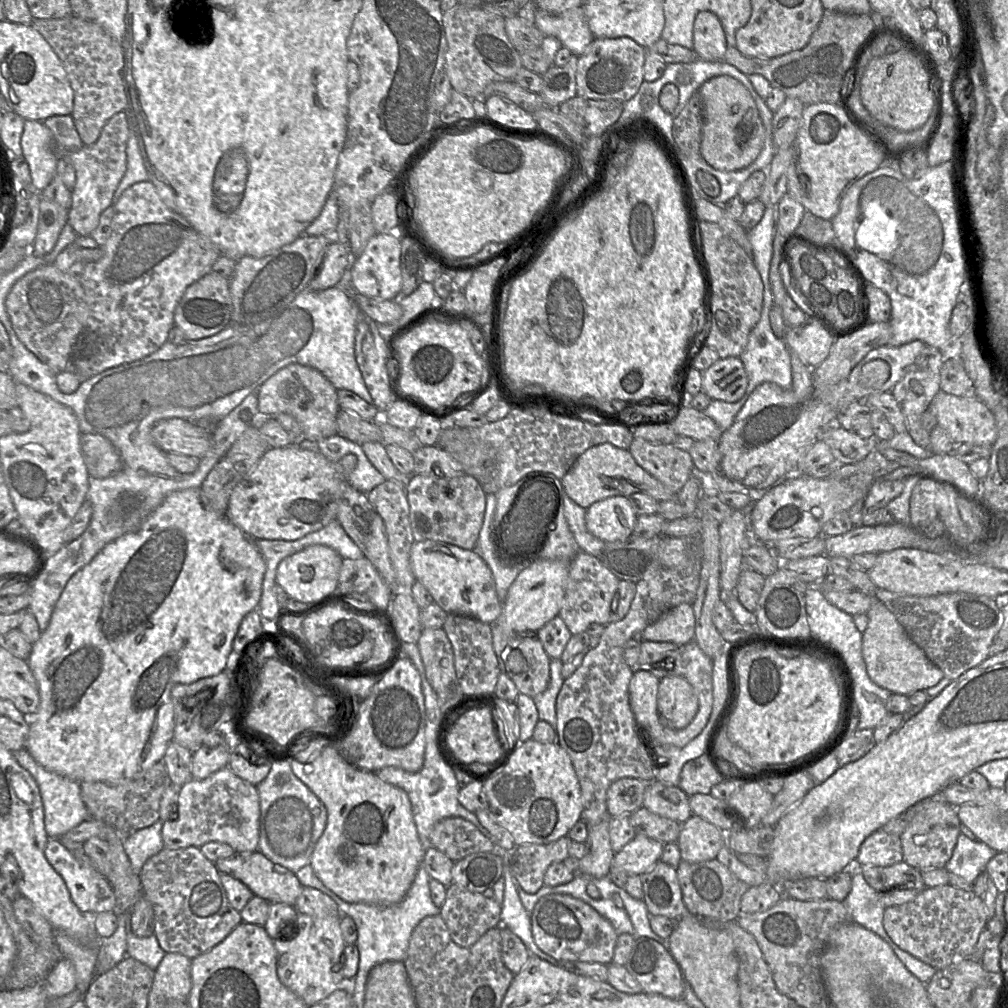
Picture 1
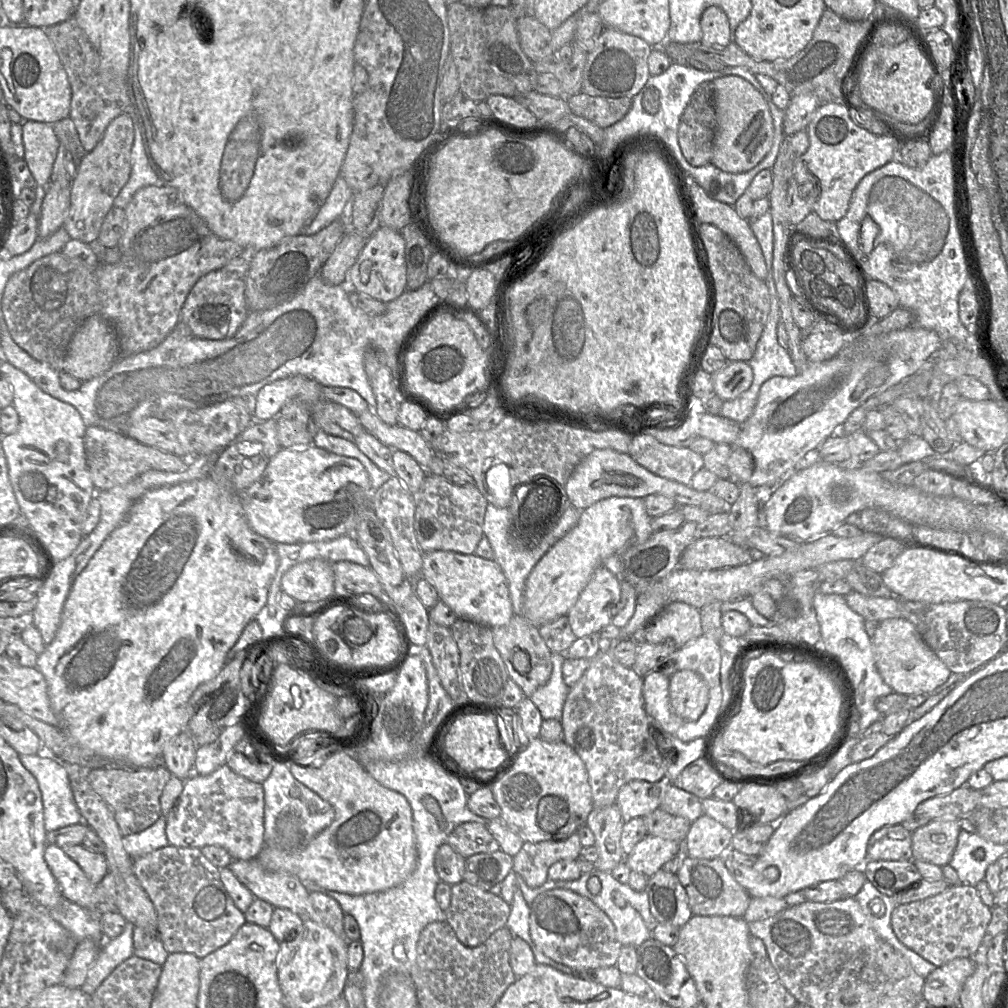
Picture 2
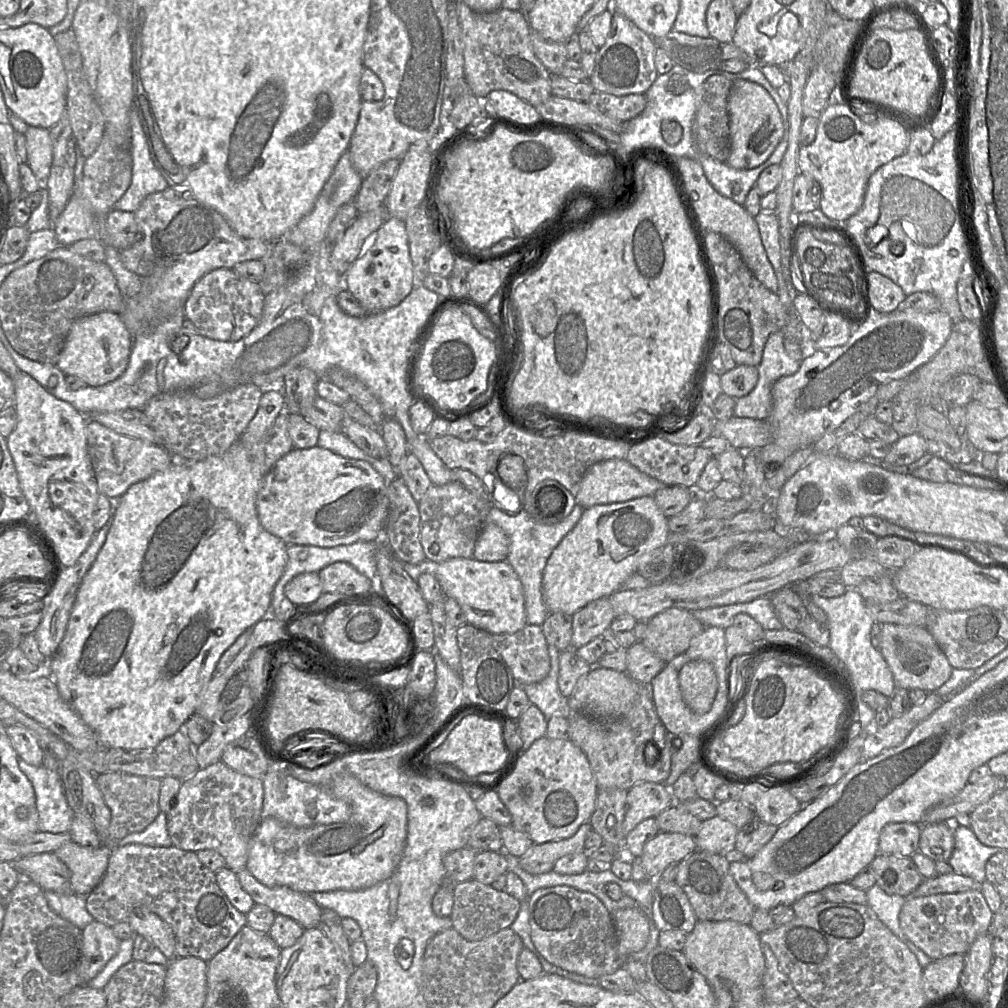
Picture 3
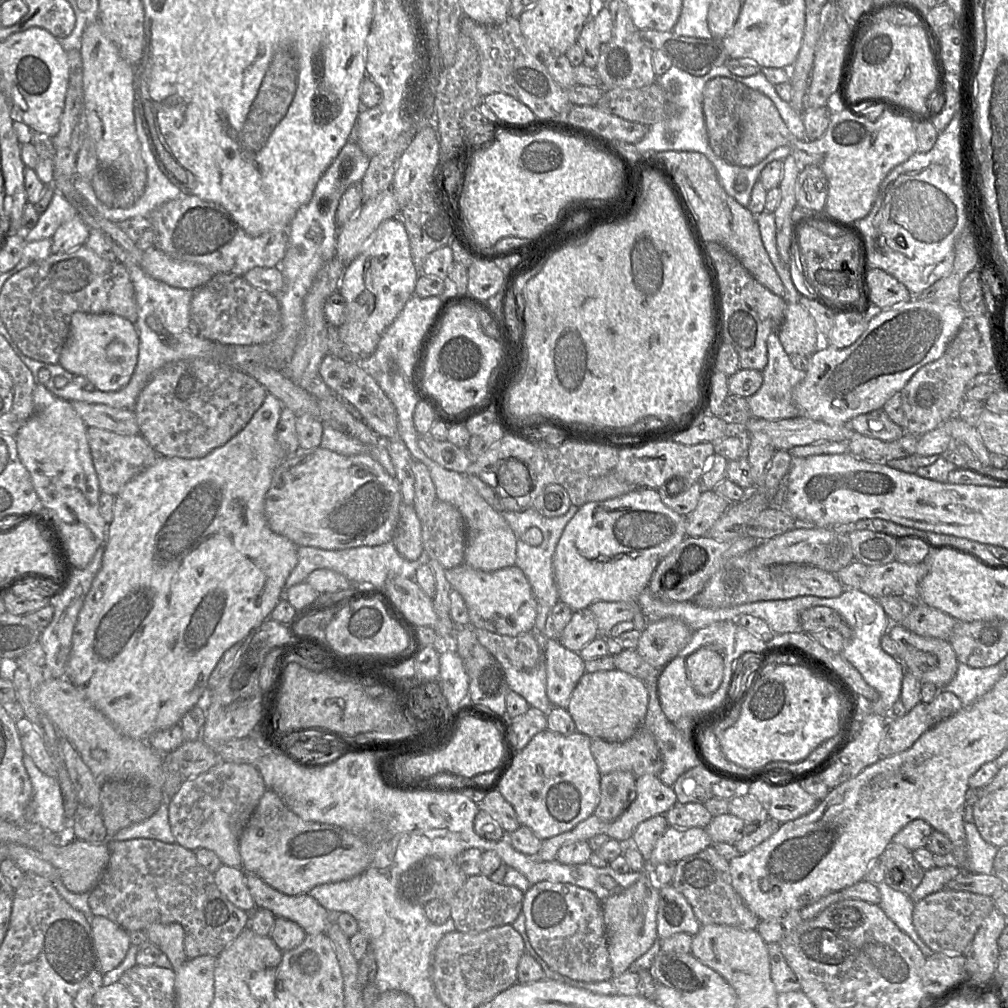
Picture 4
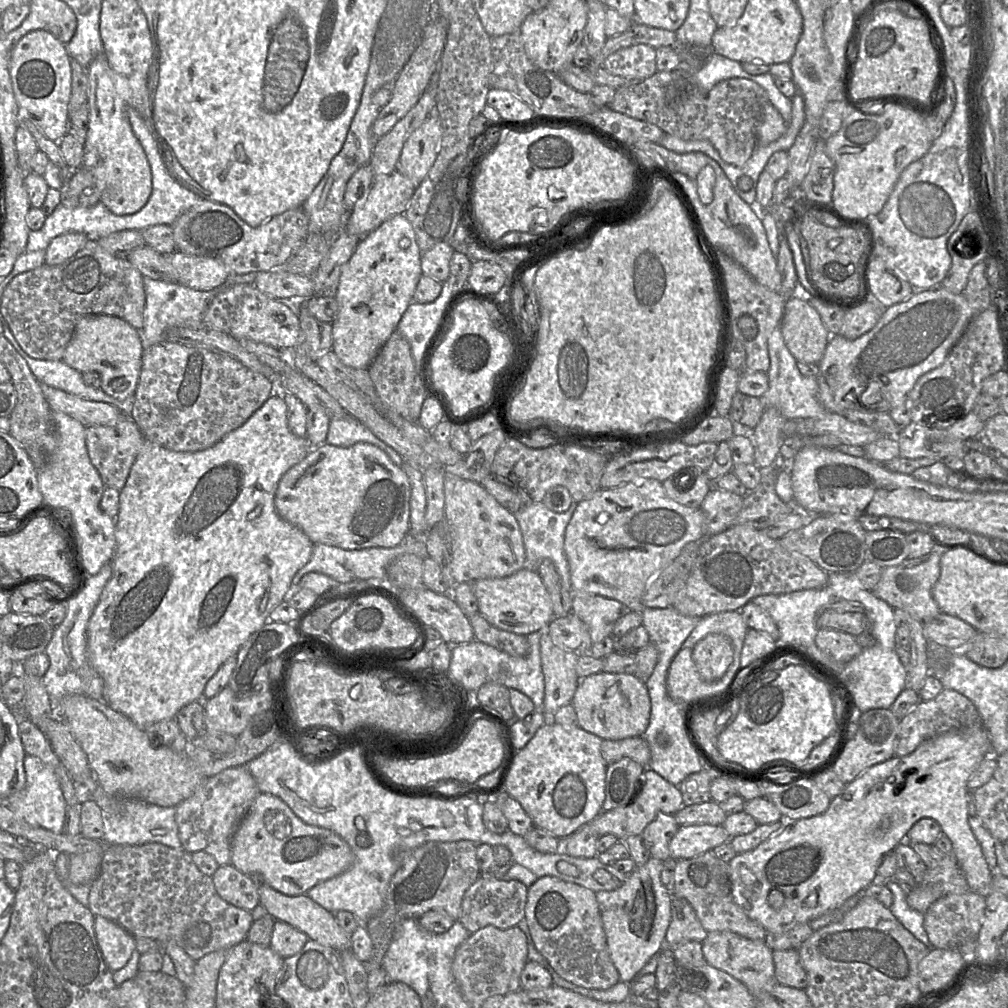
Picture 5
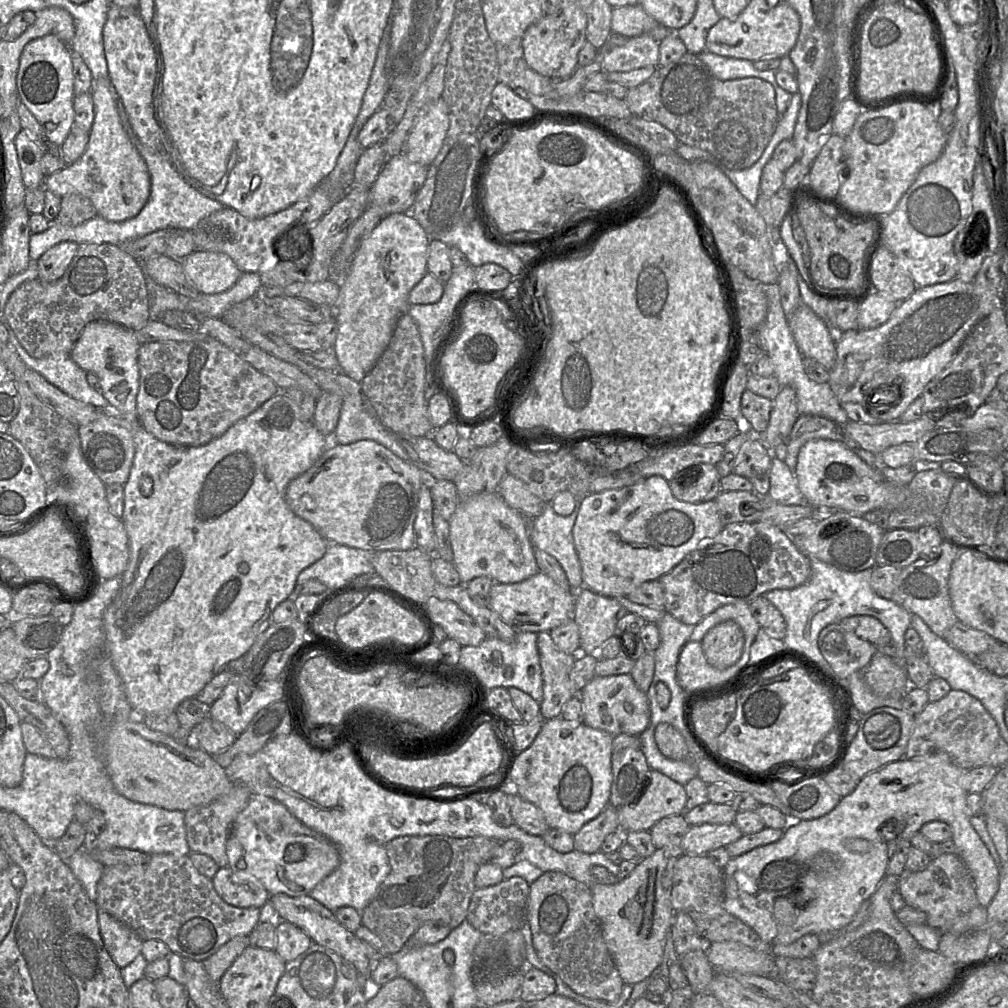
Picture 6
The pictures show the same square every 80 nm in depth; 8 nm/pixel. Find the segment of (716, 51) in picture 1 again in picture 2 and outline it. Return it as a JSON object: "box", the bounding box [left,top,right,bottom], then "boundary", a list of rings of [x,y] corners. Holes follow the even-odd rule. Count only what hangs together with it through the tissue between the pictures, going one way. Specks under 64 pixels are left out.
{"box":[700,7,731,49],"boundary":[[[707,7],[701,15],[700,26],[702,44],[717,49],[723,49],[730,44],[731,30],[728,17],[720,7]]]}

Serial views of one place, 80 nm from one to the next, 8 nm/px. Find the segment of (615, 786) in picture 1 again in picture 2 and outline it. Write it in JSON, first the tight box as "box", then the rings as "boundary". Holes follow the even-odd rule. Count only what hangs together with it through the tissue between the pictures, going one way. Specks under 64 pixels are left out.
{"box":[616,780,663,822],"boundary":[[[632,780],[618,791],[616,804],[624,822],[635,817],[645,817],[659,809],[662,801],[663,783]]]}

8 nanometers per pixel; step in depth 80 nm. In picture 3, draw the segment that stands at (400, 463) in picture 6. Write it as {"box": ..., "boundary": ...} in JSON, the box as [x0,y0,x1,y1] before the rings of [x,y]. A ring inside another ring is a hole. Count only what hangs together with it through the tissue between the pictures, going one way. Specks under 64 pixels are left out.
{"box":[256,446,388,548],"boundary":[[[314,446],[294,448],[280,458],[264,476],[256,499],[260,525],[287,545],[331,548],[356,542],[375,542],[388,516],[387,485],[382,476],[366,461],[342,457]]]}

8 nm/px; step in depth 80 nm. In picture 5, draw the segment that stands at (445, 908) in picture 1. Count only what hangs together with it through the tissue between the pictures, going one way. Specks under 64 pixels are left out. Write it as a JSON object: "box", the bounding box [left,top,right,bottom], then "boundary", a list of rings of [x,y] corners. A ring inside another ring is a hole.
{"box":[458,876,528,934],"boundary":[[[480,876],[463,897],[462,913],[458,921],[471,934],[487,926],[499,929],[514,927],[525,917],[528,888],[518,880],[498,880],[493,876]]]}

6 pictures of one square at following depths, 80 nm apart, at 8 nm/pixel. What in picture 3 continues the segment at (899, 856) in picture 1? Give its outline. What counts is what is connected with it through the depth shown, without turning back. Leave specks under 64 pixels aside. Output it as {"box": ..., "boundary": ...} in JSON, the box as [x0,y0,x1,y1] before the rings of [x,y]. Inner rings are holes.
{"box":[878,823,922,857],"boundary":[[[889,823],[881,831],[878,854],[911,857],[919,850],[922,826],[916,823]]]}

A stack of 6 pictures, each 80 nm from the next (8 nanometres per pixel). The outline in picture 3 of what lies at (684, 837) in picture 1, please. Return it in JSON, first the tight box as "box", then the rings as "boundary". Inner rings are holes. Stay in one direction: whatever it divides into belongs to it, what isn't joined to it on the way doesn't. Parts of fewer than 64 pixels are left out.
{"box":[694,816,738,854],"boundary":[[[719,816],[705,820],[694,836],[697,851],[724,854],[733,850],[738,832],[735,825]]]}

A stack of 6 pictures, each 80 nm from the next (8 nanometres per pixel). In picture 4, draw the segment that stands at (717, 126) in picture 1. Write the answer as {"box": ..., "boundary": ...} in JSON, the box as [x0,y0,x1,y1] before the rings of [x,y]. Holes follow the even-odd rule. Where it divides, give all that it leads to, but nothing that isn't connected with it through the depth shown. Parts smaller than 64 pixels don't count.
{"box":[738,87,791,166],"boundary":[[[747,87],[739,100],[738,120],[740,126],[738,166],[757,165],[773,150],[780,146],[789,145],[791,141],[791,132],[782,120],[775,104],[760,91]]]}

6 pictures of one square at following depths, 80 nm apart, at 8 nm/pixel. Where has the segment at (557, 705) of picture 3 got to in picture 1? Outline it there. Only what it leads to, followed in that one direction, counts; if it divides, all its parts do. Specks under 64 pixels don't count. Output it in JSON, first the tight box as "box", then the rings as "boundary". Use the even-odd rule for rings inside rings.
{"box":[532,658,565,729],"boundary":[[[560,658],[550,661],[550,683],[545,691],[532,698],[539,719],[548,722],[555,729],[557,727],[556,699],[565,680],[561,674],[562,666]]]}

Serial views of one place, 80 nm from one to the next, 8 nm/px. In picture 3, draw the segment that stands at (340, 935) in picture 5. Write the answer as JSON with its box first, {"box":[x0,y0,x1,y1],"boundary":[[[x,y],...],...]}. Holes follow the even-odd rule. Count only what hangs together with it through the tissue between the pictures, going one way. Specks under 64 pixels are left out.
{"box":[237,868,322,929],"boundary":[[[246,868],[237,872],[237,877],[255,904],[265,905],[275,914],[292,918],[304,929],[318,928],[322,908],[310,894],[286,886],[268,887]]]}

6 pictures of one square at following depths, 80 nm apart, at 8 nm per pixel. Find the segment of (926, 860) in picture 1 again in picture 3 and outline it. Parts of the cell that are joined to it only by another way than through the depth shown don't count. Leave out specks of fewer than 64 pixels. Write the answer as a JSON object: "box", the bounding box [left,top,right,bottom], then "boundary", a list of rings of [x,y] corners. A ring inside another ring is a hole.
{"box":[919,823,955,861],"boundary":[[[951,823],[923,825],[919,852],[933,861],[948,861],[953,853],[955,837]]]}

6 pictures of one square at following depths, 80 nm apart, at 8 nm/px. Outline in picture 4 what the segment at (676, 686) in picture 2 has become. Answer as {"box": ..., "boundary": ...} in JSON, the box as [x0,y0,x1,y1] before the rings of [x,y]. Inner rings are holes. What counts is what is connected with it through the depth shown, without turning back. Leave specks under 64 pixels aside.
{"box":[686,646,724,695],"boundary":[[[702,646],[686,658],[688,680],[696,693],[712,695],[718,690],[724,676],[724,659],[711,646]]]}

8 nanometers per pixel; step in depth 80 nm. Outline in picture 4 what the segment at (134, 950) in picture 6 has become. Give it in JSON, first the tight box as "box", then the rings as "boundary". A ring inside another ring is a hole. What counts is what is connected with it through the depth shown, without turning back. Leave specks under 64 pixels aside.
{"box":[90,916,131,974],"boundary":[[[93,916],[90,925],[104,974],[116,968],[123,961],[131,946],[131,941],[126,930],[105,917]]]}

